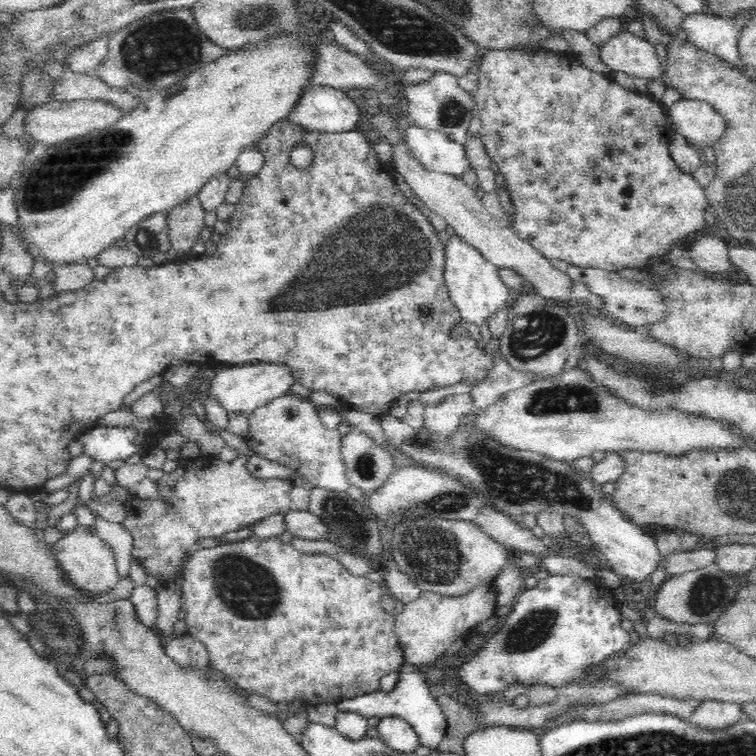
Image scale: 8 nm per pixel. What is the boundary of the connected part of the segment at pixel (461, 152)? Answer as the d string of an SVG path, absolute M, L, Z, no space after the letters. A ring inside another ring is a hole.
M410 123L404 128L404 139L408 139L412 153L424 163L424 167L473 181L476 170L468 161L466 148L452 140L450 135Z

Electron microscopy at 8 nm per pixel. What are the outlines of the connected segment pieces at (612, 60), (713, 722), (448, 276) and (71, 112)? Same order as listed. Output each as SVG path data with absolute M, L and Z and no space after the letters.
M626 30L609 38L601 49L601 56L611 72L623 72L647 81L662 80L664 76L660 56L653 44Z
M706 699L700 701L692 711L690 721L695 726L708 727L709 730L722 730L722 727L742 722L744 718L740 704Z
M453 233L446 247L445 284L449 290L450 300L458 310L461 322L465 325L481 327L488 324L515 298L503 282L499 266L486 261L476 248Z
M54 100L32 107L28 113L24 132L30 133L37 142L44 143L49 147L73 138L86 136L86 134L96 132L96 130L104 130L108 126L114 126L128 112L124 112L122 107L106 101L76 100L66 102Z

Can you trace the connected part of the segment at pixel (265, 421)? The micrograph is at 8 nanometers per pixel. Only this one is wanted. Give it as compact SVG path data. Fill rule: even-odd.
M291 393L247 413L250 421L248 446L260 455L296 469L312 486L331 491L347 491L351 486L342 457L342 434L322 424L314 403Z

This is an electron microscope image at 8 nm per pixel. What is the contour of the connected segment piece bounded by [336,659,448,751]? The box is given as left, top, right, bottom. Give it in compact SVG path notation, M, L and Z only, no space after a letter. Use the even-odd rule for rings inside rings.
M404 659L397 671L397 681L389 691L380 689L373 693L344 699L336 703L336 708L340 711L357 712L367 719L389 716L402 718L402 720L406 720L410 724L410 727L416 731L421 746L426 746L430 751L439 751L448 726L442 707L436 702L436 699L432 698L428 685L426 685L426 679L424 679L424 675L417 665Z

